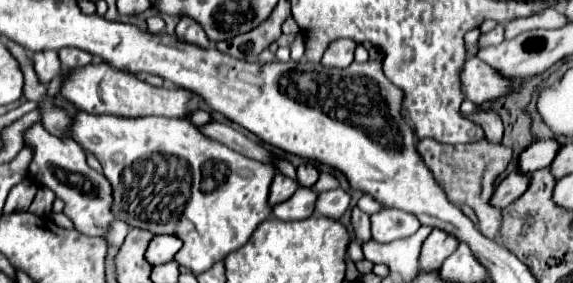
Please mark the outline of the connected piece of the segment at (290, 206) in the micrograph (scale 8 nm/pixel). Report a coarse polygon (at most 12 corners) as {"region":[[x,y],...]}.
{"region":[[299,188],[287,202],[273,206],[279,220],[313,216],[317,190]]}

